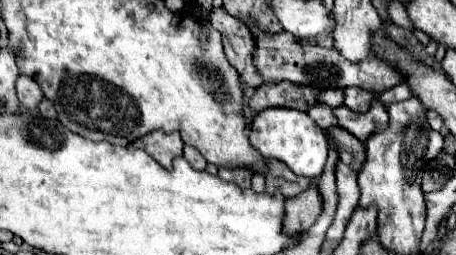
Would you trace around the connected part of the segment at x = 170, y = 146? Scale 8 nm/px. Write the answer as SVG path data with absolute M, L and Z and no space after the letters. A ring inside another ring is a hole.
M159 130L149 132L149 134L141 136L141 138L137 138L133 142L133 146L149 152L163 168L171 168L171 160L175 156L183 154L183 140L181 140L177 130L171 132L171 134L167 134L163 130L161 132Z

